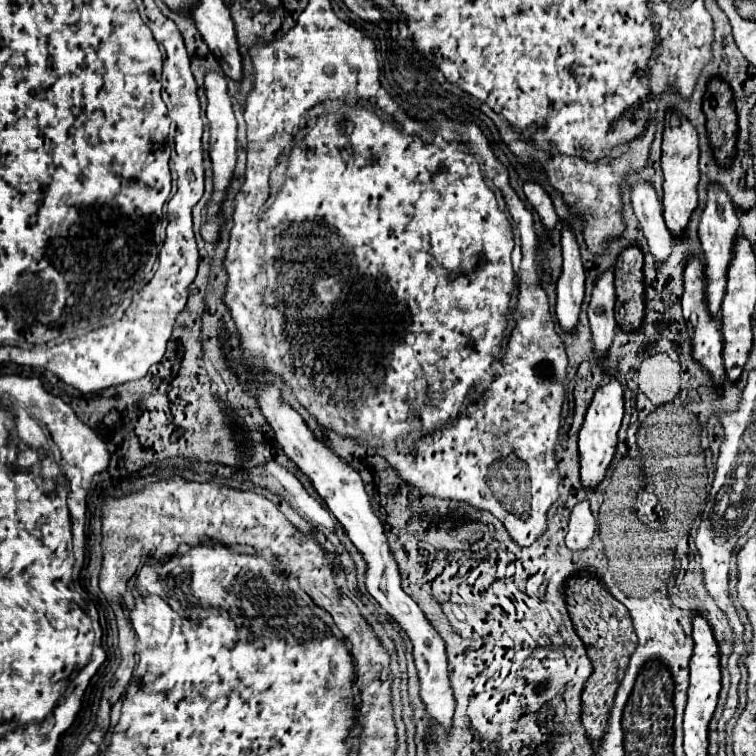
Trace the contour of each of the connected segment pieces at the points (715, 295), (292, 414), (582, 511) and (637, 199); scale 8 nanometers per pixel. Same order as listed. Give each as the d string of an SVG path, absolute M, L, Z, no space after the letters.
M712 184L708 186L708 200L706 200L706 208L700 216L700 224L698 224L698 238L702 242L702 250L704 250L704 264L706 264L706 294L708 294L708 308L712 316L718 316L724 292L726 292L726 270L728 270L728 262L732 258L732 242L738 234L738 218L736 218L736 208L732 206L732 200L728 198L728 194L724 194L724 190L720 190L720 186Z
M258 386L258 388L254 388L254 394L258 396L258 406L260 406L264 418L268 420L268 424L272 426L276 440L282 446L284 454L300 468L302 474L306 474L310 478L312 486L322 496L328 510L332 510L336 520L344 526L352 544L364 554L364 560L368 564L368 574L366 574L368 592L400 624L400 628L408 634L408 638L414 644L412 652L414 652L414 662L416 662L418 676L422 682L420 696L426 704L426 712L430 714L430 718L434 722L450 728L450 720L452 720L456 702L454 702L454 694L452 694L450 680L448 680L446 644L440 638L440 634L432 628L432 624L426 620L426 616L422 614L418 604L402 590L398 566L388 550L388 542L384 536L384 526L378 520L378 516L372 512L372 506L370 506L370 500L368 500L368 494L364 490L364 482L362 482L360 474L354 468L350 468L346 460L336 456L324 442L314 438L314 434L310 432L310 428L306 426L302 416L290 404L284 404L280 400L278 388Z
M582 500L570 512L566 546L570 550L584 550L584 548L590 546L590 540L592 540L594 532L596 532L596 520L590 512L590 502Z
M636 182L632 186L630 198L634 214L648 240L650 252L656 256L656 262L664 262L670 256L672 234L668 234L668 226L664 226L662 202L658 200L652 182Z

